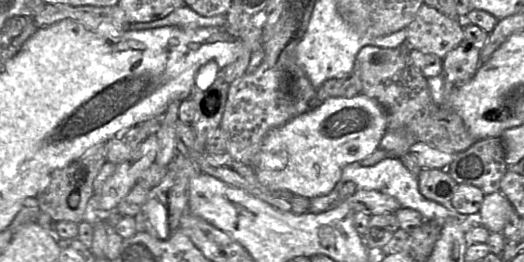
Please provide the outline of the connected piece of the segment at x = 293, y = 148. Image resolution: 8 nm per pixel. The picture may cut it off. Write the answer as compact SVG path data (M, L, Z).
M363 93L350 98L330 97L321 101L312 110L271 130L256 155L254 172L258 181L270 190L287 190L308 199L326 195L339 182L343 168L350 163L361 162L375 152L386 132L385 110L374 99Z

